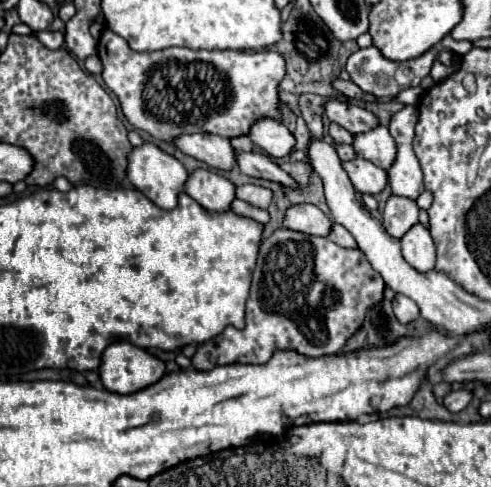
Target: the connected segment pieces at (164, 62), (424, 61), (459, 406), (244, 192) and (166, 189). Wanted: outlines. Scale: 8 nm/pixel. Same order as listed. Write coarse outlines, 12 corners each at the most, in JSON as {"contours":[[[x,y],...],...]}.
{"contours":[[[103,30],[129,124],[249,134],[281,120],[285,60],[261,50],[133,52]],[[425,52],[421,58],[411,60],[415,74],[411,86],[429,74],[433,54]],[[467,388],[451,390],[443,404],[449,412],[461,412],[473,398]],[[255,184],[237,188],[237,198],[257,208],[271,202],[271,190]],[[145,142],[127,176],[163,210],[177,206],[189,172]]]}

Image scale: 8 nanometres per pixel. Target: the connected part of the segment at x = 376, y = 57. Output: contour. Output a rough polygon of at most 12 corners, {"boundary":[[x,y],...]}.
{"boundary":[[375,46],[357,50],[345,64],[351,82],[381,98],[403,90],[399,62]]}

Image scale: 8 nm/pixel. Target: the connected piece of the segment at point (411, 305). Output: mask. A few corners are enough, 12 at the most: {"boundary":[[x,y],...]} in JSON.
{"boundary":[[403,294],[393,300],[393,312],[401,324],[415,322],[419,308]]}

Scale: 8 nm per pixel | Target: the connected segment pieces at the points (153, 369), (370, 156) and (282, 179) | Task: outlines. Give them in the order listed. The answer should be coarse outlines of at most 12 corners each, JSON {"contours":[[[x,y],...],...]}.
{"contours":[[[131,342],[101,358],[109,392],[137,392],[159,382],[165,364]],[[385,126],[353,140],[357,156],[389,170],[397,158]],[[237,154],[237,166],[247,176],[265,178],[291,190],[295,178],[269,156]]]}

